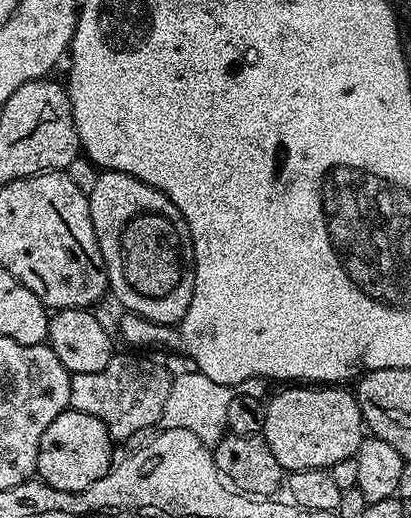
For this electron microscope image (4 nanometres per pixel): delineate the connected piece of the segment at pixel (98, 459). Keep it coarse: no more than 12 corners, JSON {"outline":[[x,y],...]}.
{"outline":[[68,408],[41,436],[35,469],[74,494],[111,471],[111,434]]}

